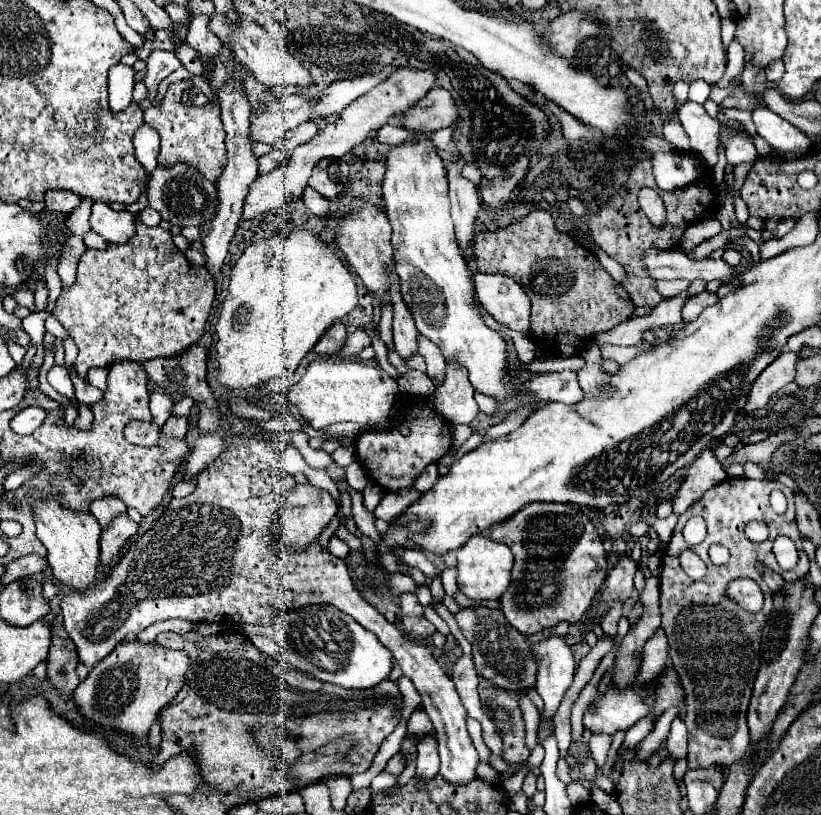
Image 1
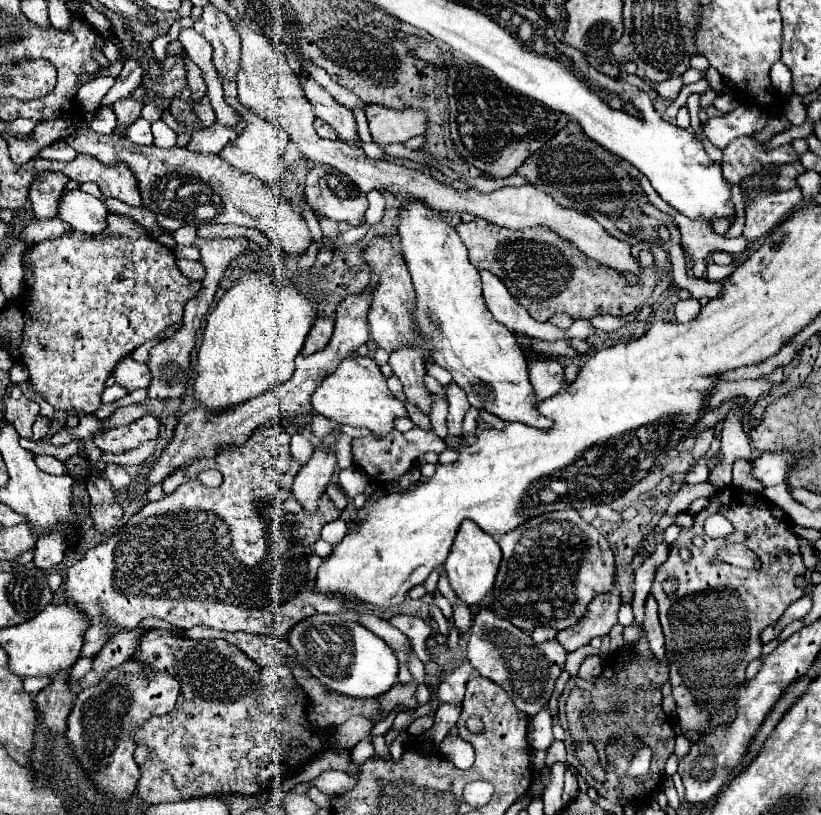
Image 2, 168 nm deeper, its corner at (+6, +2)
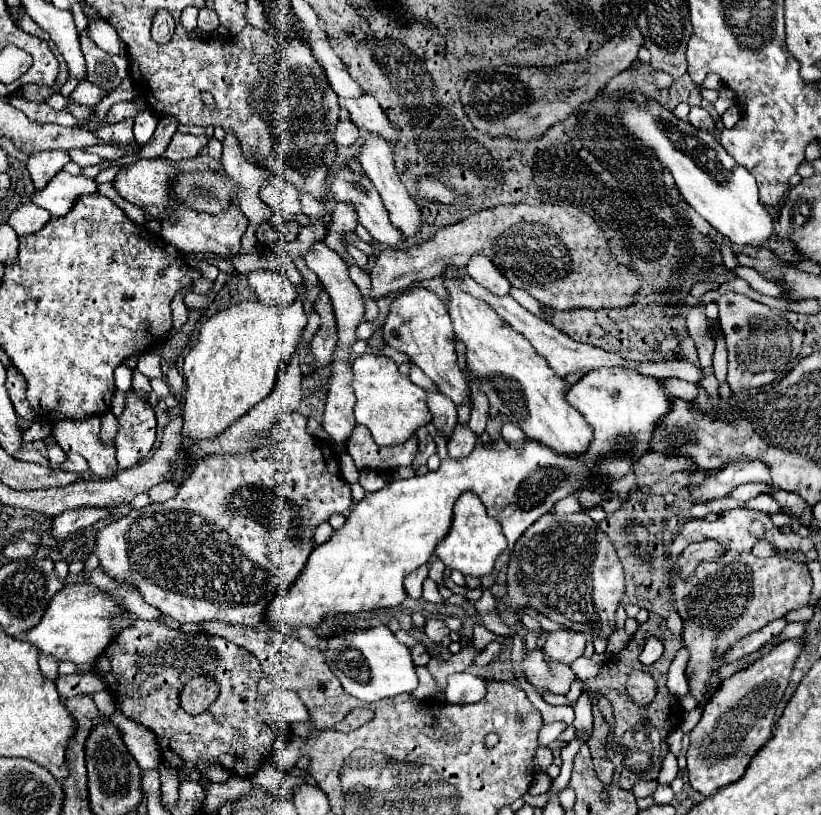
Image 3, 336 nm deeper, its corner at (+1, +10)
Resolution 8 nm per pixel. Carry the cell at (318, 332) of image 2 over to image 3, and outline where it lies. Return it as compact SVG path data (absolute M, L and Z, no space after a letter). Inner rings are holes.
M327 292L319 294L319 298L315 300L315 310L321 316L321 326L311 340L311 352L315 354L317 364L325 366L331 362L331 354L337 346L337 322Z

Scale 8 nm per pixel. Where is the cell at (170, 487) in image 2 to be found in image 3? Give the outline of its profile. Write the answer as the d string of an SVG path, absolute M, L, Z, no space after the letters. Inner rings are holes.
M163 482L163 484L157 484L149 490L149 496L153 502L161 502L161 500L169 500L173 498L175 494L179 492L179 484L173 484L173 482Z

